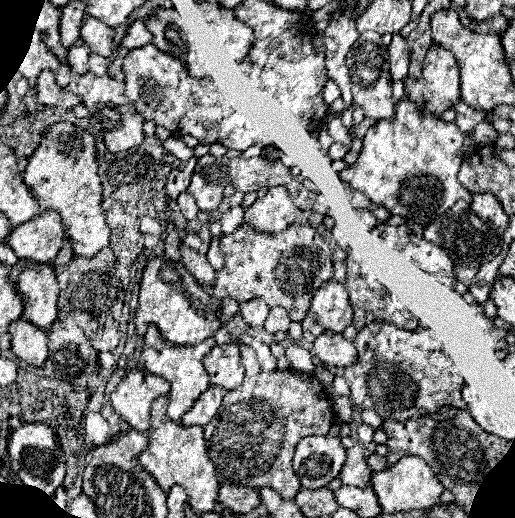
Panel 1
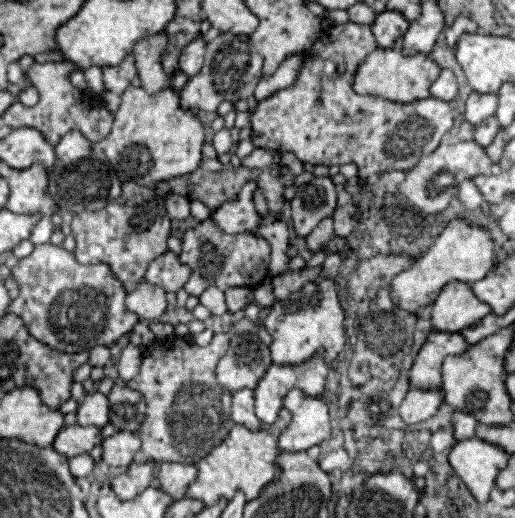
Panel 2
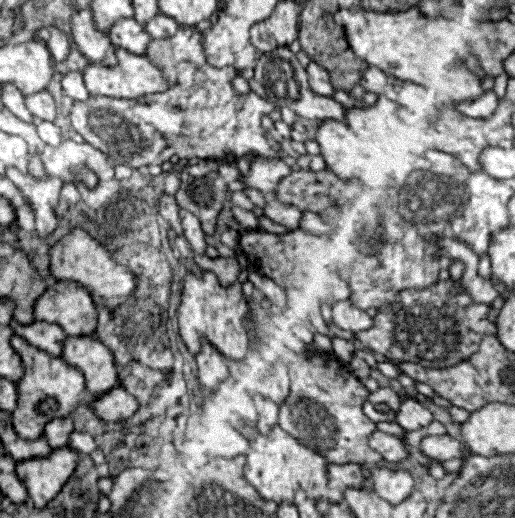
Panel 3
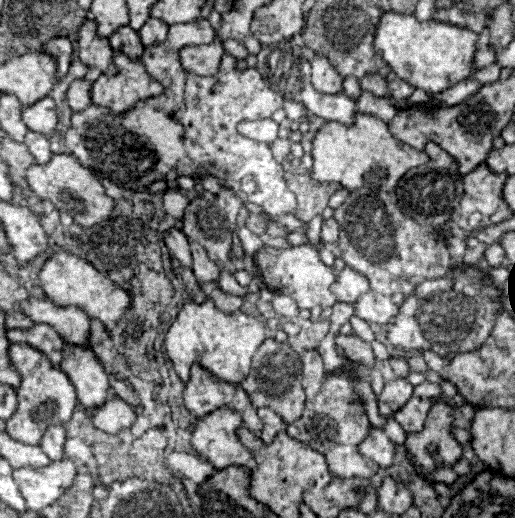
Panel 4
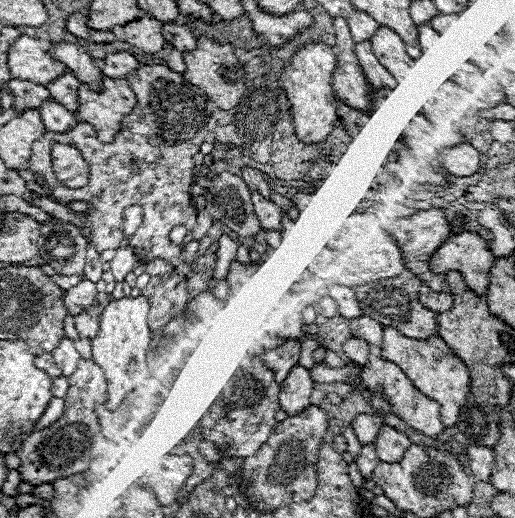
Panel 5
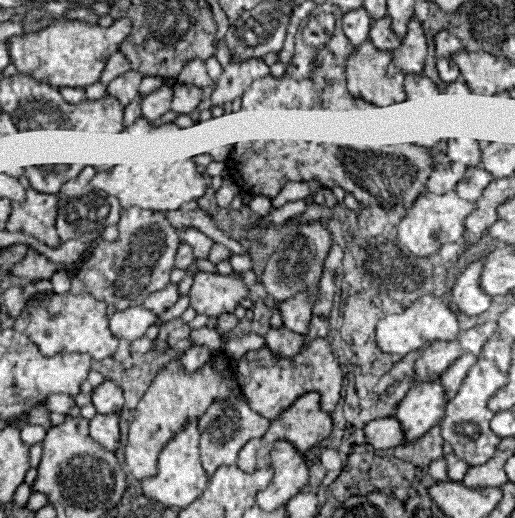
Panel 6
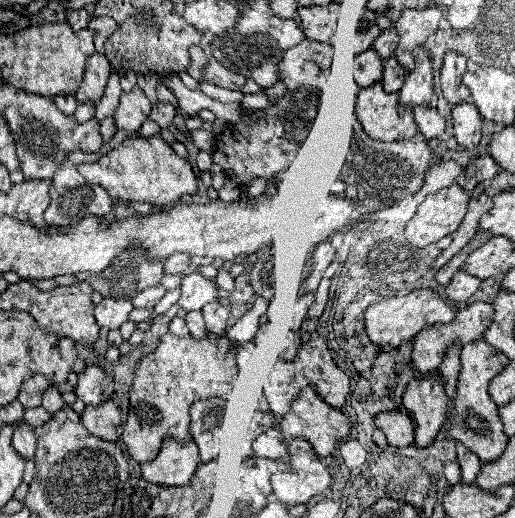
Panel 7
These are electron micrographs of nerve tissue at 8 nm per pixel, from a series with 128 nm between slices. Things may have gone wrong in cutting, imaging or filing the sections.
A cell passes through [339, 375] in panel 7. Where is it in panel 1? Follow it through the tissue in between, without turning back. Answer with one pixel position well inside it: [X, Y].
[169, 298]

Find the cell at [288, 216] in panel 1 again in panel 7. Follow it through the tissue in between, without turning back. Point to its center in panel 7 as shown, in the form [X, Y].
[298, 132]

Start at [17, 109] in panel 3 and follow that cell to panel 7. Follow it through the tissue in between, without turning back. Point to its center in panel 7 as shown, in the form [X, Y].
[506, 148]

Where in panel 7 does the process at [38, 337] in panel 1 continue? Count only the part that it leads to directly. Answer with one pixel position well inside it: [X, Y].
[399, 428]

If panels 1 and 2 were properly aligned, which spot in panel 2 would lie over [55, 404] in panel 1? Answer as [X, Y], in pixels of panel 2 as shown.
[385, 447]

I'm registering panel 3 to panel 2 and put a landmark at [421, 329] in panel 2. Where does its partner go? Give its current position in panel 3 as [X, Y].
[103, 322]

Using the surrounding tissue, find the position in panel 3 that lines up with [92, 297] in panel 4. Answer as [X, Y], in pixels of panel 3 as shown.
[103, 287]

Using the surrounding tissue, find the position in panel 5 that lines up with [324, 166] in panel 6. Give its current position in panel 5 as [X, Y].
[174, 168]

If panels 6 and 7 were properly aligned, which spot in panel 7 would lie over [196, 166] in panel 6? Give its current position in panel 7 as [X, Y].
[187, 152]

